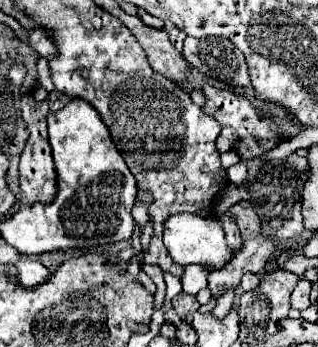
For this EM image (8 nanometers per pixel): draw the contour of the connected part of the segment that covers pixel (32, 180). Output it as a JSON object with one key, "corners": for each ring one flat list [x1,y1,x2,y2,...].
{"corners":[[29,101,25,107,21,107,21,111,23,111,23,119,25,119,31,135,27,139,27,145,25,145,21,161,19,161,19,189,29,205,53,203,57,185,55,185,55,163,53,163,49,137,47,137,47,115,45,115,47,105,39,105,33,109,33,105]]}

